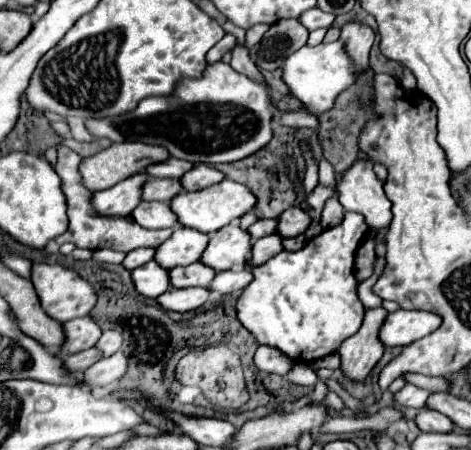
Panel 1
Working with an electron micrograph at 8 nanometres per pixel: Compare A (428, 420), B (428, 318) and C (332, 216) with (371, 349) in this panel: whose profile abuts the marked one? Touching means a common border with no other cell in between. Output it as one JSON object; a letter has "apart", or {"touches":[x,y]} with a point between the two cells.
{"A":"apart","B":{"touches":[380,330]},"C":"apart"}

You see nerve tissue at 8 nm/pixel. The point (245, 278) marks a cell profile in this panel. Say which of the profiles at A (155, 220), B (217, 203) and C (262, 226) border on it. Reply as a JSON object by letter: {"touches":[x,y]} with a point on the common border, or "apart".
{"A":"apart","B":"apart","C":"apart"}

